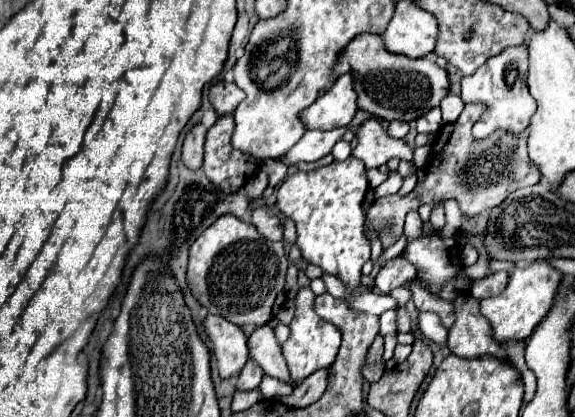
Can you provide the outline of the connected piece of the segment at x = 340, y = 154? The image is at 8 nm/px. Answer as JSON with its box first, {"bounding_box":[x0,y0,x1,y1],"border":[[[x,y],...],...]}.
{"bounding_box":[331,139,351,161],"border":[[[341,139],[341,141],[335,143],[335,147],[333,147],[331,153],[333,153],[335,161],[345,161],[351,155],[351,147],[349,147],[349,143],[345,139]]]}

